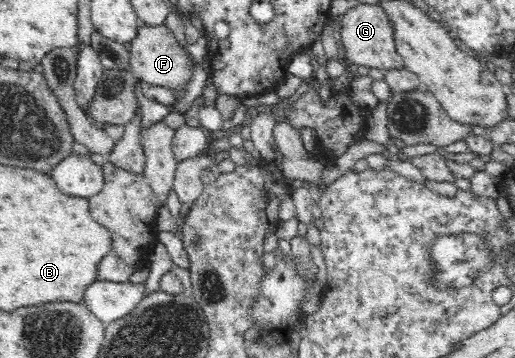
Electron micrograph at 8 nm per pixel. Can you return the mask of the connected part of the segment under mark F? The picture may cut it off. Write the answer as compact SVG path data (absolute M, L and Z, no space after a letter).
M142 26L138 30L138 38L131 45L131 73L140 82L162 86L170 90L180 90L188 86L193 77L194 60L168 26Z

